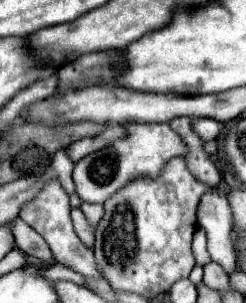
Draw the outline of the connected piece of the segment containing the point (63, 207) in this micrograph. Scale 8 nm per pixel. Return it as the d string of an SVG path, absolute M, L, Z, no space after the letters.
M48 182L42 192L30 200L28 204L22 206L20 218L32 226L50 246L50 250L54 252L54 258L58 264L64 264L72 270L76 270L78 274L86 276L86 278L94 278L94 280L104 280L102 272L98 270L94 252L90 248L84 248L84 244L80 242L80 238L76 236L74 228L72 228L72 220L70 220L70 202L68 202L68 194L64 192L64 188L60 186L60 182Z

